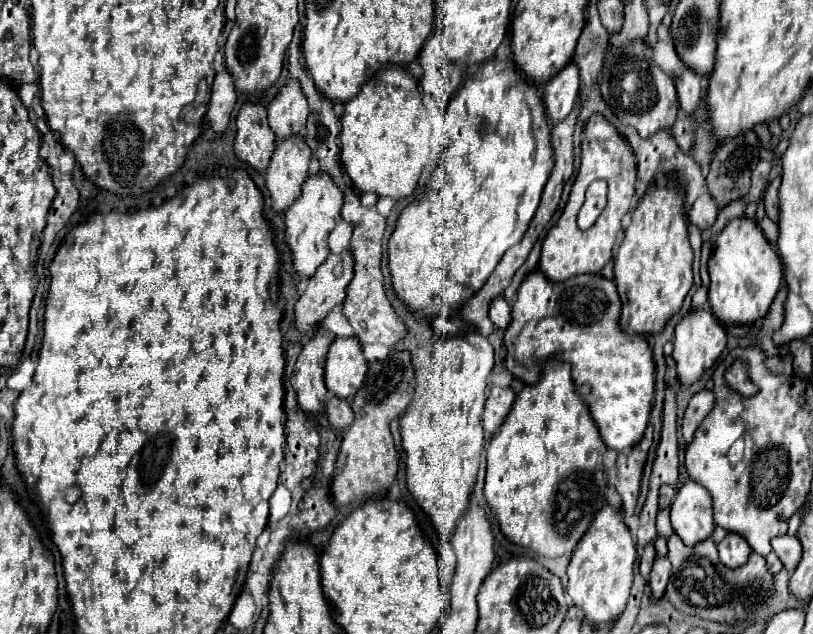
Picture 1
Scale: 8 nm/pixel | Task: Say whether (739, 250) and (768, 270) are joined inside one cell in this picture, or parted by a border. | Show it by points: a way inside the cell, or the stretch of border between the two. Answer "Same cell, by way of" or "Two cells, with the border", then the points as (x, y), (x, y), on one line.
Same cell, by way of (750, 260)

